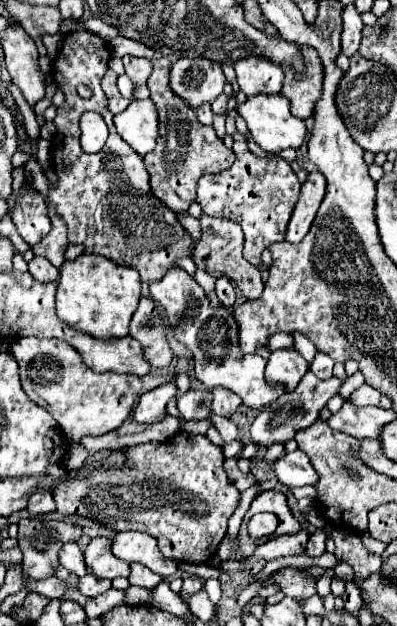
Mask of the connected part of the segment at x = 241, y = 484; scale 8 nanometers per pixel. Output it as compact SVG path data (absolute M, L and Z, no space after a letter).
M237 458L225 460L225 472L227 472L229 480L233 482L233 486L235 486L239 492L243 492L243 490L247 490L249 486L255 484L255 476L253 476L253 474L243 474L243 472L239 470Z

